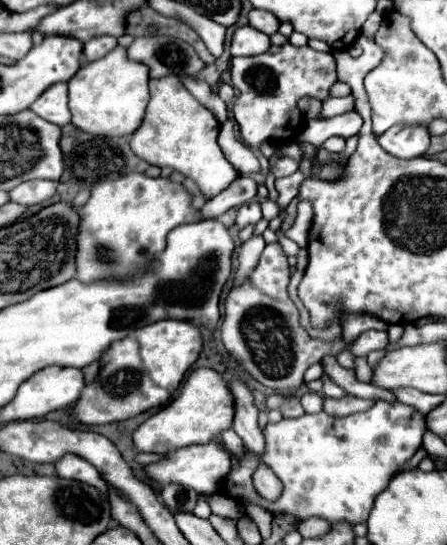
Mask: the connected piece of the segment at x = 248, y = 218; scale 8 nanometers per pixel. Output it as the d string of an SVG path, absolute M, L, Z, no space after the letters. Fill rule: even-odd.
M251 202L251 204L243 204L239 208L239 214L237 214L237 220L235 220L235 226L239 230L243 230L245 226L249 224L257 224L261 220L261 208L257 202Z

